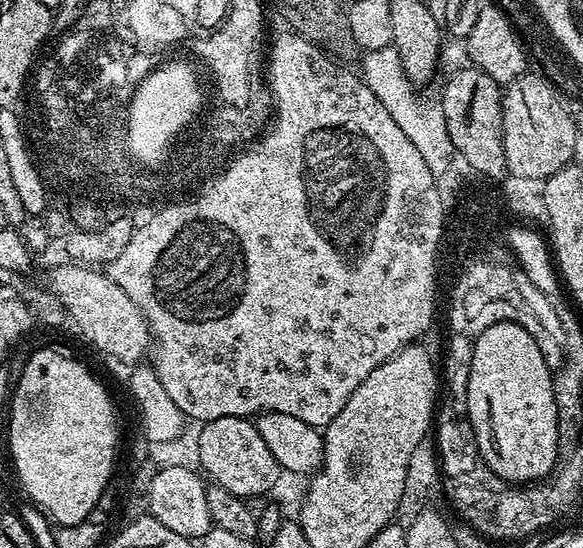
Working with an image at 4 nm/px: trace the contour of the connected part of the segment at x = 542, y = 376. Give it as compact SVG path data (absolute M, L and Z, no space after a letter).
M497 320L473 340L471 378L467 382L467 424L475 434L482 460L502 482L513 486L540 482L554 471L558 463L553 377L551 365L544 361L535 338L519 324Z

